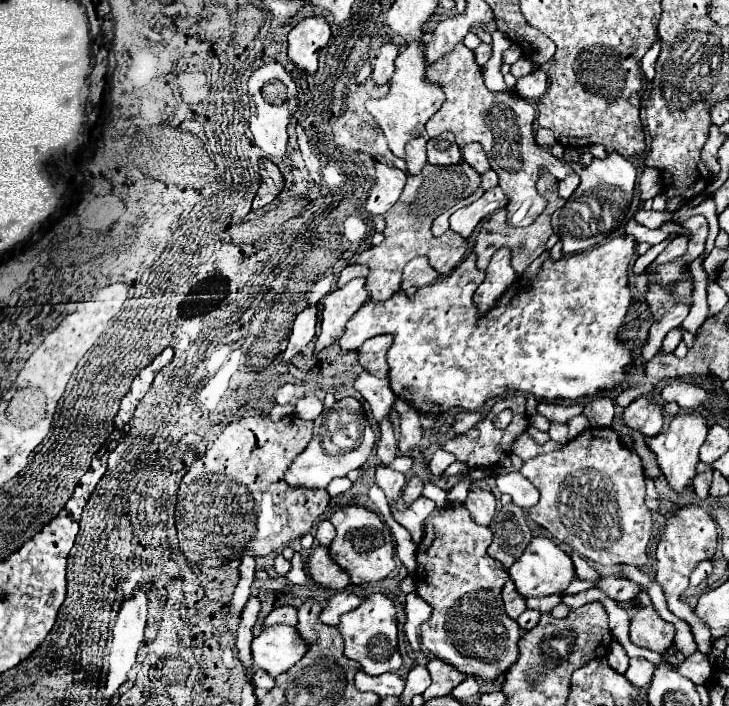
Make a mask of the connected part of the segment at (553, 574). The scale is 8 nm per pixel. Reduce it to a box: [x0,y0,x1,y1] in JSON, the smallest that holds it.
[508,536,576,598]

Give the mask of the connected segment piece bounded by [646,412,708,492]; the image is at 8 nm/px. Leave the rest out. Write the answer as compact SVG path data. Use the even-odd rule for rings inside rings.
M690 412L690 414L678 414L664 432L646 438L646 446L658 456L658 466L662 468L662 474L666 476L674 492L684 492L692 484L692 478L696 476L698 450L704 444L706 434L708 434L708 420L696 412Z

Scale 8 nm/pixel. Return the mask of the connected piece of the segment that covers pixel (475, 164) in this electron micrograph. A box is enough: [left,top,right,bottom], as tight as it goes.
[462,144,488,174]

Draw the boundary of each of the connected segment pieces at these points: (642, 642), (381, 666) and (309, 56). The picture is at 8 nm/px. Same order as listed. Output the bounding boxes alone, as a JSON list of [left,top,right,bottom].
[[630,590,674,654],[340,594,402,676],[288,16,330,74]]

